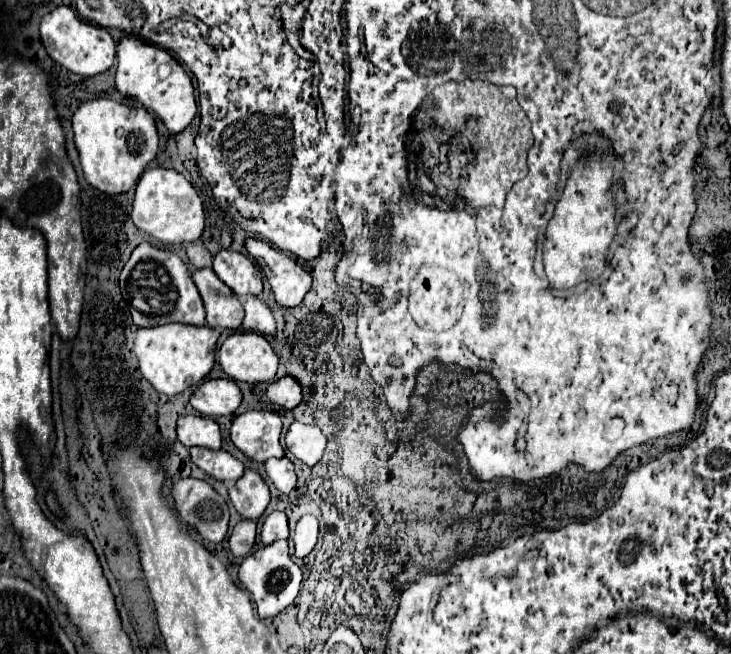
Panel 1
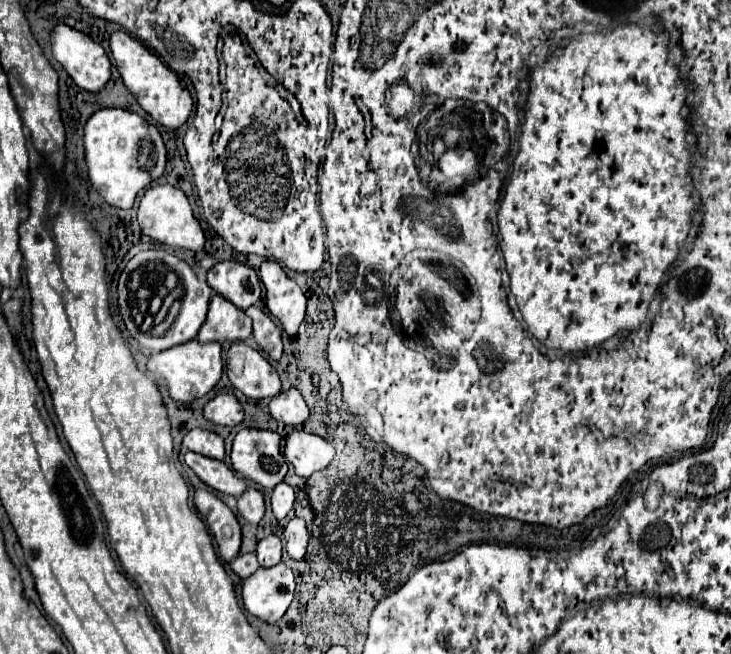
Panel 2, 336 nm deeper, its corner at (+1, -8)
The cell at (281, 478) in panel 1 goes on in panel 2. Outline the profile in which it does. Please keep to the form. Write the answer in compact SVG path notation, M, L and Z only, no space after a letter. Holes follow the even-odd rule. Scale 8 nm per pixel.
M279 483L273 489L271 509L273 509L273 515L275 515L277 521L281 521L293 509L293 501L295 501L295 493L293 493L293 489L287 483Z

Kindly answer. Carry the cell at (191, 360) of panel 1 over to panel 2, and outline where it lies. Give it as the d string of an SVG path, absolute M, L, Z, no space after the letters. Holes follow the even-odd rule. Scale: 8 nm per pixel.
M197 339L187 341L179 347L171 347L163 353L157 353L149 359L149 371L159 375L167 381L169 395L179 403L191 403L193 399L199 399L207 395L221 379L223 363L221 363L221 345L219 343L199 343Z

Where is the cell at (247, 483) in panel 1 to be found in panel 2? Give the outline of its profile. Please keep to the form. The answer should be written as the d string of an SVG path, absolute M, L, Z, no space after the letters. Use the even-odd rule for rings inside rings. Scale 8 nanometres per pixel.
M247 489L239 497L237 507L239 507L239 513L245 517L245 521L249 521L251 525L257 525L263 519L265 501L263 501L263 495L257 489Z

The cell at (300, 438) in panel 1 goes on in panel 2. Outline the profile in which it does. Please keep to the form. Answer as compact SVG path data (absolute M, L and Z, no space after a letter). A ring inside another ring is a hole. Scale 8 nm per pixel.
M293 431L285 443L285 457L295 467L295 473L301 477L309 477L315 471L325 469L333 457L335 447L319 435Z

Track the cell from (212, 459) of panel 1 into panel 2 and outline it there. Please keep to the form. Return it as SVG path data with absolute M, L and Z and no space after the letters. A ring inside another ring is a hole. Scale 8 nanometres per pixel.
M185 453L185 463L197 473L197 477L207 483L211 489L239 497L247 485L243 479L239 479L223 461L207 459L199 453Z

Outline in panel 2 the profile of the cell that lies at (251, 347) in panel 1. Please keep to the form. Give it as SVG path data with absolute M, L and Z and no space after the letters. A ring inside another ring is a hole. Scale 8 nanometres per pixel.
M233 343L227 351L227 377L235 389L251 399L275 397L281 391L277 371L245 343Z

